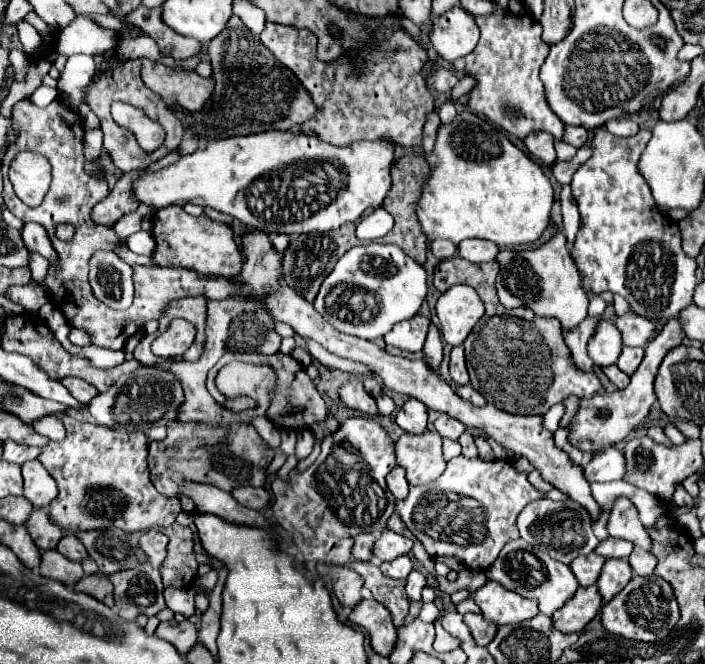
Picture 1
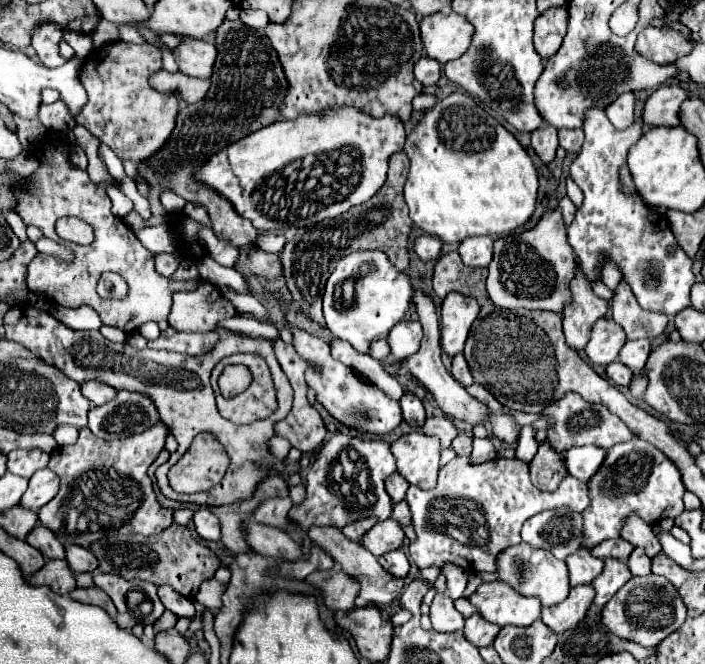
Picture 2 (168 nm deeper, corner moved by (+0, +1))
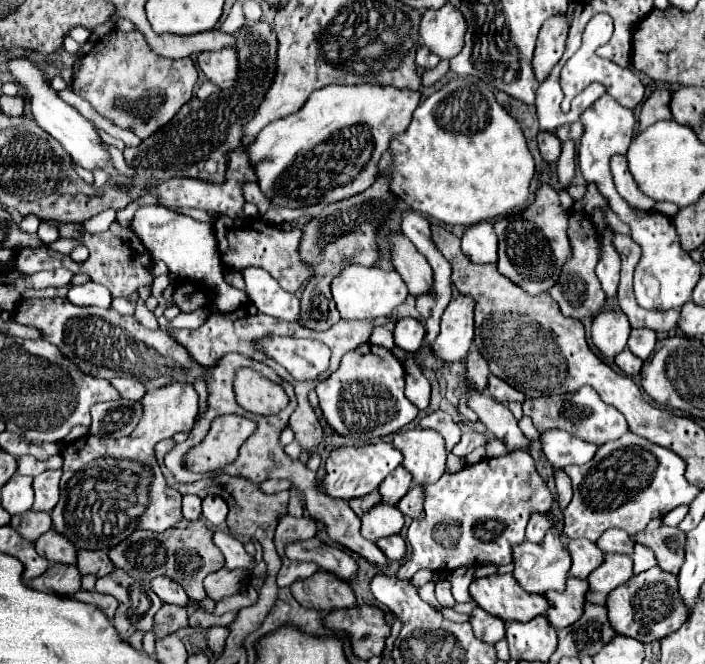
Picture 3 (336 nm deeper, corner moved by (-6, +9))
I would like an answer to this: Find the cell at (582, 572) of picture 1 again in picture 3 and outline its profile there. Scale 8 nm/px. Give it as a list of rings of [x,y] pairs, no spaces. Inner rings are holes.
[[[574,539],[568,545],[572,564],[569,571],[569,576],[586,579],[596,567],[602,565],[604,561],[604,553],[596,547],[596,543],[586,541],[586,539]]]

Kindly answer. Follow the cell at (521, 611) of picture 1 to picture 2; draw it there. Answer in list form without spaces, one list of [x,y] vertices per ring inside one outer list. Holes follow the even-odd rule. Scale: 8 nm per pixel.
[[[502,581],[482,583],[468,599],[486,621],[500,627],[528,627],[540,617],[542,609],[536,597],[524,597]]]

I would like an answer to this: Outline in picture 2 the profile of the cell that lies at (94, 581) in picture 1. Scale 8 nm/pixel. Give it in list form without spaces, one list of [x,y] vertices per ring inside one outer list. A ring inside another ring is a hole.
[[[96,585],[86,587],[86,589],[84,589],[84,587],[78,587],[78,589],[74,589],[74,591],[70,593],[70,597],[72,597],[74,601],[80,601],[80,603],[98,605],[98,607],[106,609],[106,611],[108,611],[108,615],[110,615],[112,619],[116,619],[116,607],[114,607],[112,599],[110,599],[102,589],[98,589]]]

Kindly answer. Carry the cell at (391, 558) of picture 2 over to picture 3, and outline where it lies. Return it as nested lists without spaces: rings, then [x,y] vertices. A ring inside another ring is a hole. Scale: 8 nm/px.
[[[400,535],[382,537],[382,539],[378,539],[376,545],[378,545],[380,551],[382,551],[388,559],[392,559],[392,561],[400,561],[400,559],[404,559],[404,555],[406,555],[406,543],[404,543],[404,539],[402,539]]]

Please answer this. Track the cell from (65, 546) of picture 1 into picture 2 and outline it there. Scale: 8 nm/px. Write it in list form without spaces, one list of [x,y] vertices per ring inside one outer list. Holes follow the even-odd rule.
[[[66,545],[66,561],[72,571],[94,571],[98,567],[98,559],[92,555],[92,551],[80,547],[80,545]]]

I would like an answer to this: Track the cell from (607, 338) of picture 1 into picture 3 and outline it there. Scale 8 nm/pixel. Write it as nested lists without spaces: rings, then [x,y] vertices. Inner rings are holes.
[[[600,311],[592,323],[592,341],[604,357],[616,357],[630,337],[630,323],[622,311]]]

